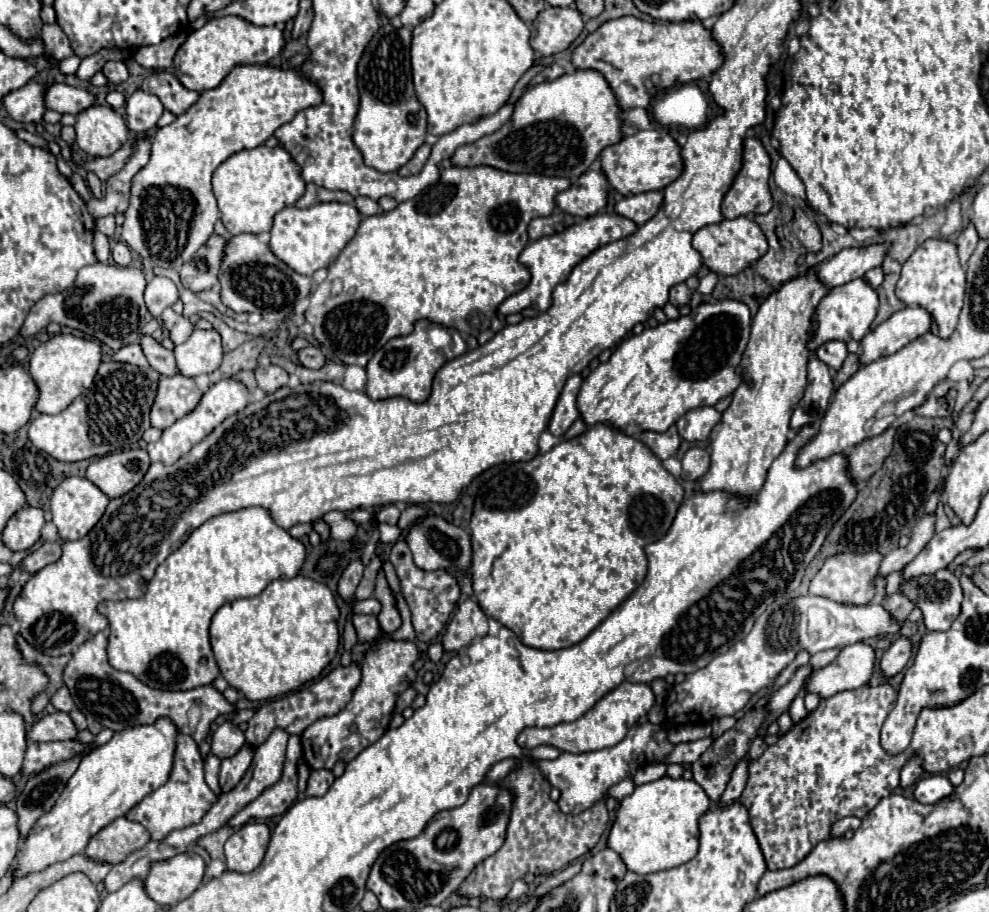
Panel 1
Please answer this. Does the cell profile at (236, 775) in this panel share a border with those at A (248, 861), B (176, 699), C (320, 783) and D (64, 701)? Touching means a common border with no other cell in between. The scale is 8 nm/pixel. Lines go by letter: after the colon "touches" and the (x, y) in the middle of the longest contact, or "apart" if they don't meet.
A: apart
B: apart
C: apart
D: apart

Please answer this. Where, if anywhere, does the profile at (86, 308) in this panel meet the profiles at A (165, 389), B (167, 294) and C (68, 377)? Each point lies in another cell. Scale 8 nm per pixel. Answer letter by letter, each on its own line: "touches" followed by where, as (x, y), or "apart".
A: apart
B: touches (143, 297)
C: touches (96, 339)

